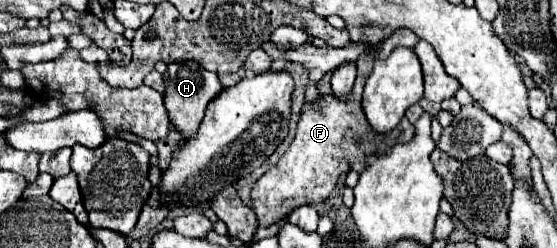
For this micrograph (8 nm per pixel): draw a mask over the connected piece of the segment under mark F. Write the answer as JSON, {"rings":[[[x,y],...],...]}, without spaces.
{"rings":[[[366,54],[364,58],[360,58],[360,62],[356,62],[358,78],[346,102],[338,100],[336,96],[324,96],[320,98],[318,104],[310,104],[310,102],[304,104],[296,138],[292,140],[290,148],[282,154],[276,166],[270,166],[270,170],[264,172],[260,180],[256,180],[252,188],[252,210],[258,218],[258,226],[268,228],[280,222],[282,218],[286,218],[298,206],[324,202],[334,190],[334,184],[340,174],[348,172],[350,168],[358,172],[366,168],[366,152],[368,156],[380,154],[390,150],[394,144],[410,142],[414,138],[416,128],[408,122],[408,118],[402,118],[396,130],[388,132],[388,148],[380,148],[382,134],[376,134],[368,126],[360,106],[362,88],[368,74],[372,72],[372,64],[374,64],[372,54]]]}

